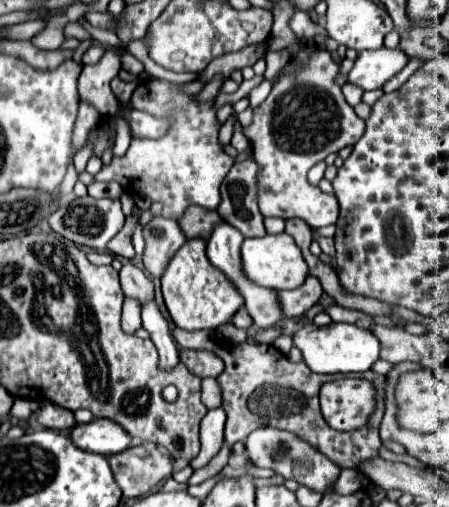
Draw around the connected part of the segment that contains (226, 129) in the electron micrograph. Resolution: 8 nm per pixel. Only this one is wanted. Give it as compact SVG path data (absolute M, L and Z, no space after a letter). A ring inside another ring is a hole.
M233 114L227 121L221 126L219 130L219 142L221 145L230 144L231 137L234 131L234 122L237 119L237 115Z

